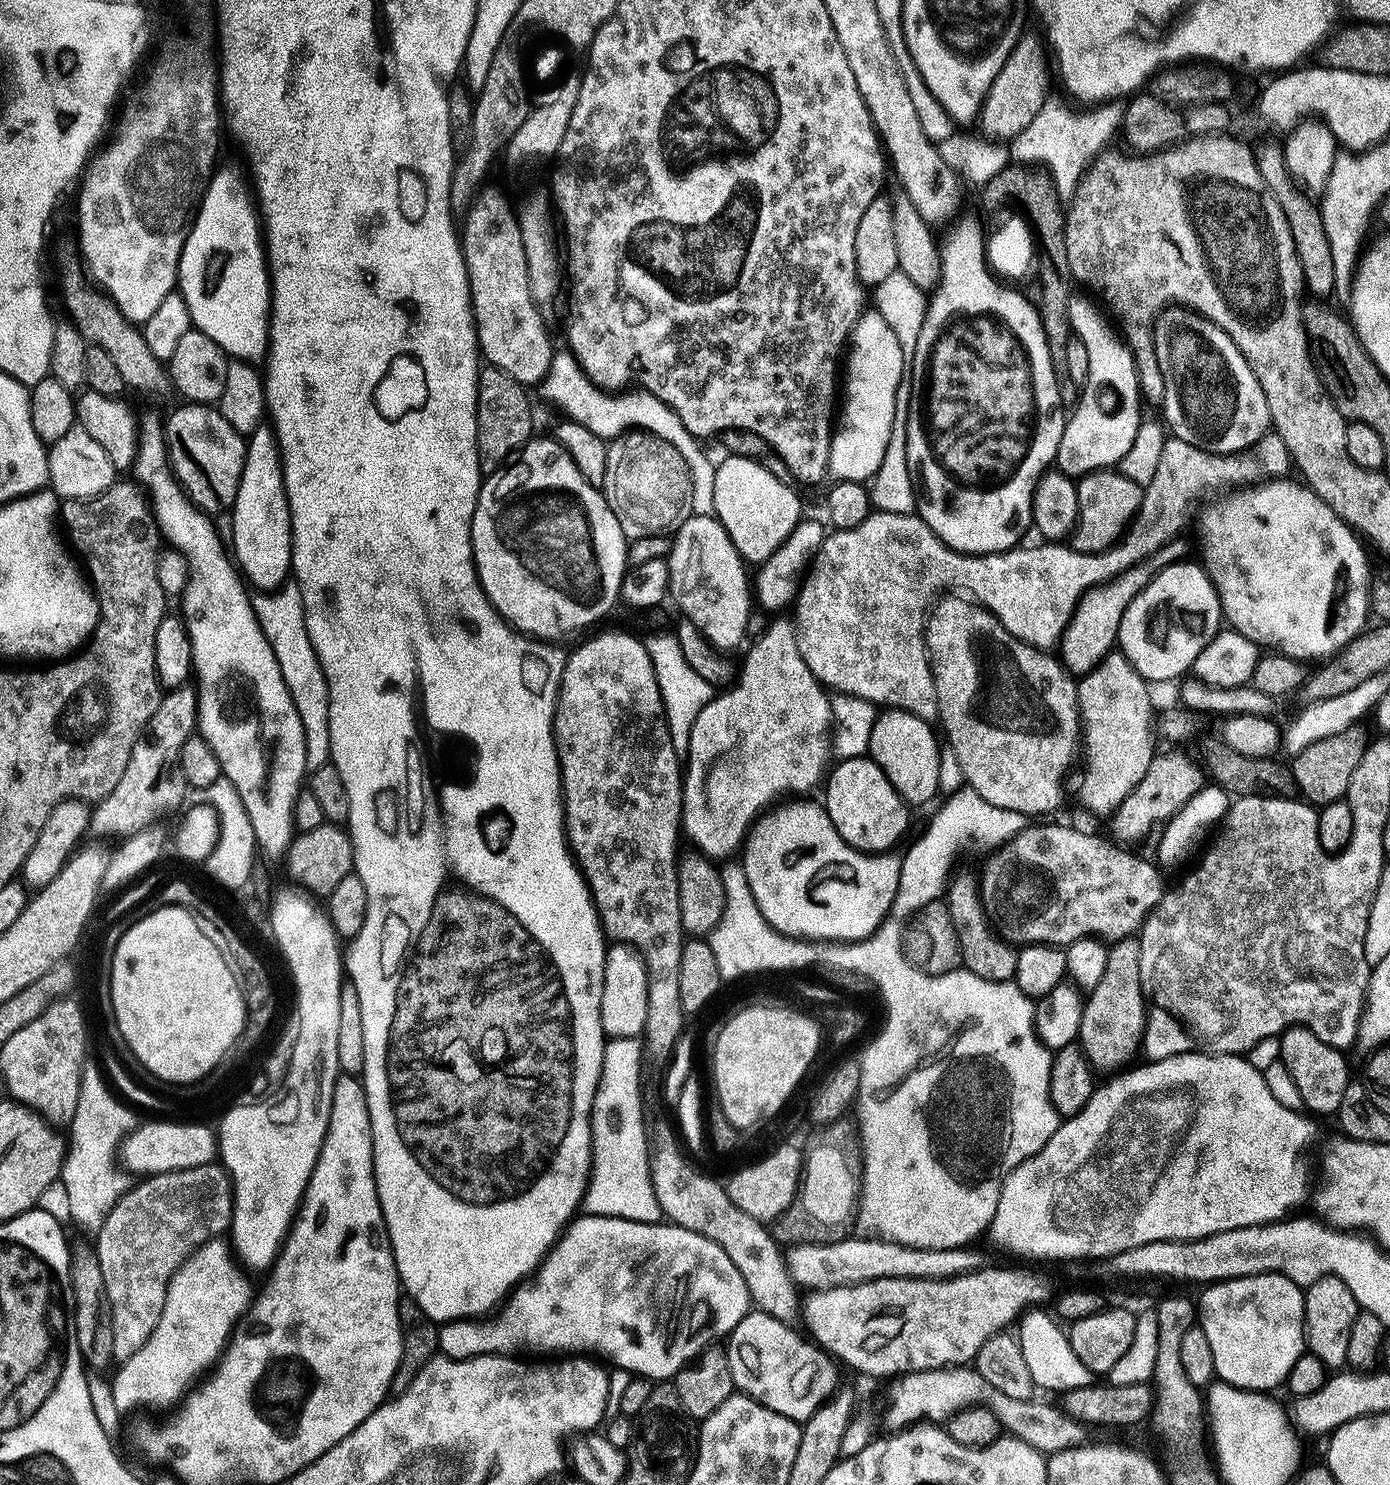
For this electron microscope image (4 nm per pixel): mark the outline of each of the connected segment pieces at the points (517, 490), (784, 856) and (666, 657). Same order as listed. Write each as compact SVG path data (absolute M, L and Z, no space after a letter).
M533 438L529 440L520 449L515 459L503 469L502 474L489 475L483 481L482 491L476 503L476 513L472 519L472 557L476 563L476 573L480 579L482 590L486 594L486 598L490 598L494 610L498 610L498 614L511 628L532 637L534 640L564 642L560 640L574 635L575 632L582 631L583 628L592 628L599 620L606 619L615 610L616 604L621 603L622 582L624 581L624 575L630 570L628 562L629 547L628 535L622 530L614 510L610 510L603 491L599 487L590 484L575 464L571 454L555 438L549 438L549 440Z
M800 798L795 802L781 803L775 810L761 816L752 825L751 832L748 833L748 839L742 849L743 856L742 867L746 874L746 882L750 882L754 902L758 902L758 910L762 910L766 922L770 922L770 926L774 926L774 930L778 930L783 936L787 936L789 940L802 940L805 942L858 944L862 940L871 940L873 934L883 926L884 919L890 914L890 910L898 898L898 890L904 873L904 861L899 855L896 857L896 854L869 854L860 852L854 846L847 844L842 838L842 834L838 834L834 822L830 822L830 814L827 808L824 807L823 803L816 801L815 804L812 798Z
M675 635L654 636L651 639L648 638L645 644L651 661L654 662L655 674L658 676L658 684L667 710L672 741L677 752L687 753L694 730L694 722L698 720L698 715L702 714L702 710L709 705L709 702L715 699L715 687L712 687L688 664Z

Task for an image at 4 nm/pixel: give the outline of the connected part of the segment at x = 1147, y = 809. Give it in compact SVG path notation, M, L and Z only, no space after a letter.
M1184 750L1161 751L1150 762L1150 770L1146 770L1146 778L1138 782L1134 794L1122 802L1115 816L1111 817L1111 839L1120 846L1134 846L1139 840L1144 840L1152 832L1155 824L1167 825L1169 820L1178 815L1206 787L1206 772L1184 753Z

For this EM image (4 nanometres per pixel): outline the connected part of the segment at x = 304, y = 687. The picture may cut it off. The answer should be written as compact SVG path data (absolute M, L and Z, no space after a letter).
M289 582L275 592L257 591L252 596L252 605L254 614L262 626L262 634L266 634L278 658L278 666L282 666L282 678L290 690L290 698L294 698L294 706L300 711L308 739L308 767L315 770L326 766L332 758L330 690L328 679L322 670L322 662L314 650L314 642L310 642L310 630L306 626L304 595L300 585Z

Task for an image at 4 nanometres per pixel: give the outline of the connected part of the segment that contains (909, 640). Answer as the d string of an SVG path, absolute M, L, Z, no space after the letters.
M1275 434L1265 436L1255 448L1239 456L1209 455L1200 448L1170 438L1162 452L1158 474L1154 474L1154 482L1150 482L1144 493L1144 502L1132 527L1117 547L1098 554L1082 554L1075 552L1071 546L1044 542L1041 548L1017 546L1010 552L999 552L993 556L966 556L944 544L942 538L938 538L938 534L934 534L934 530L930 530L928 523L918 514L908 516L873 511L869 519L856 529L833 531L825 539L822 550L813 556L812 567L808 569L794 605L798 650L806 666L810 666L825 689L834 688L833 691L838 694L857 696L860 700L892 710L912 712L929 722L939 721L940 703L932 662L928 658L926 629L934 605L949 590L959 590L980 607L987 608L1019 640L1025 640L1036 648L1055 649L1064 639L1080 601L1089 591L1100 585L1111 584L1123 572L1136 564L1143 564L1158 550L1185 535L1184 527L1188 524L1188 515L1196 500L1202 499L1207 492L1223 493L1227 484L1255 486L1261 482L1279 480L1287 477L1293 468L1292 455L1286 450L1286 442Z

